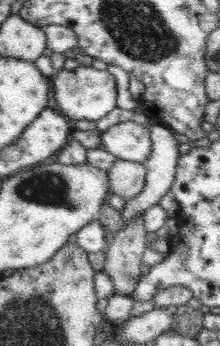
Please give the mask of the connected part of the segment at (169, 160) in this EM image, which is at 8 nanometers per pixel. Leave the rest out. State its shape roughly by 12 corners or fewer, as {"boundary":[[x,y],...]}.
{"boundary":[[151,122],[145,186],[118,213],[123,228],[171,190],[181,156],[175,131]]}

